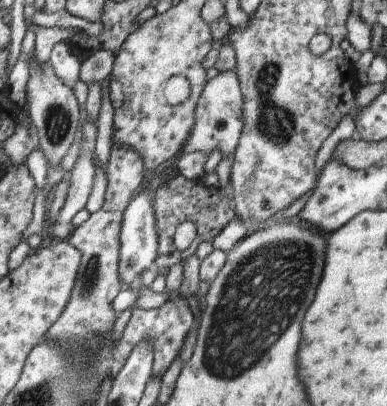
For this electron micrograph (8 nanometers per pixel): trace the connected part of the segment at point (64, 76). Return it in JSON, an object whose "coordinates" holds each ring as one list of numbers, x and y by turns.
{"coordinates":[[59,41,50,52,48,58,54,76,64,84,64,86,73,90,76,80,78,80,78,72,81,66,80,60,77,58,75,50,71,49,65,41]]}

